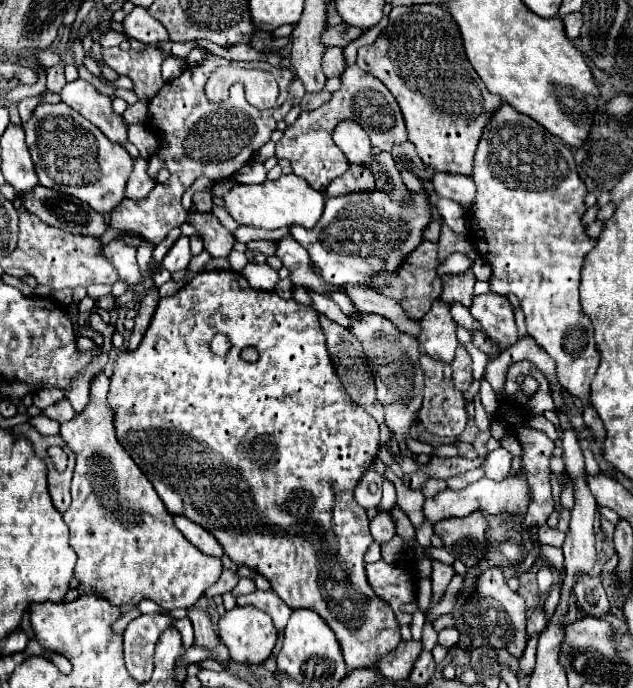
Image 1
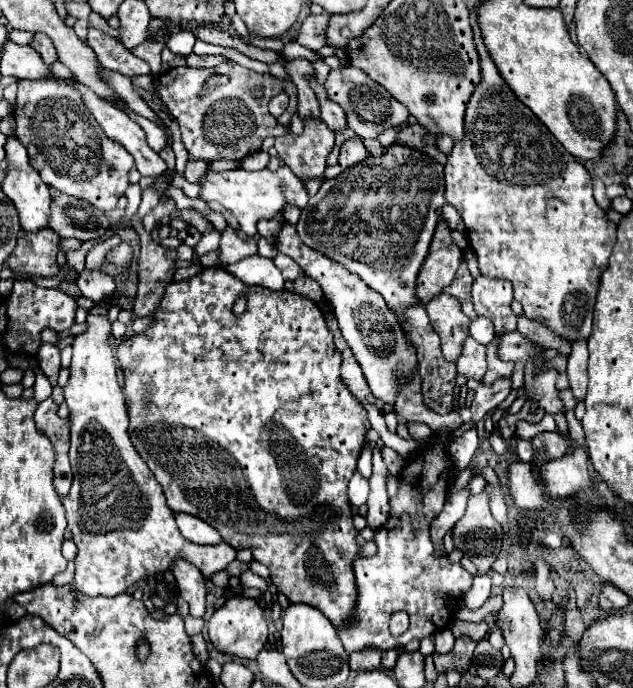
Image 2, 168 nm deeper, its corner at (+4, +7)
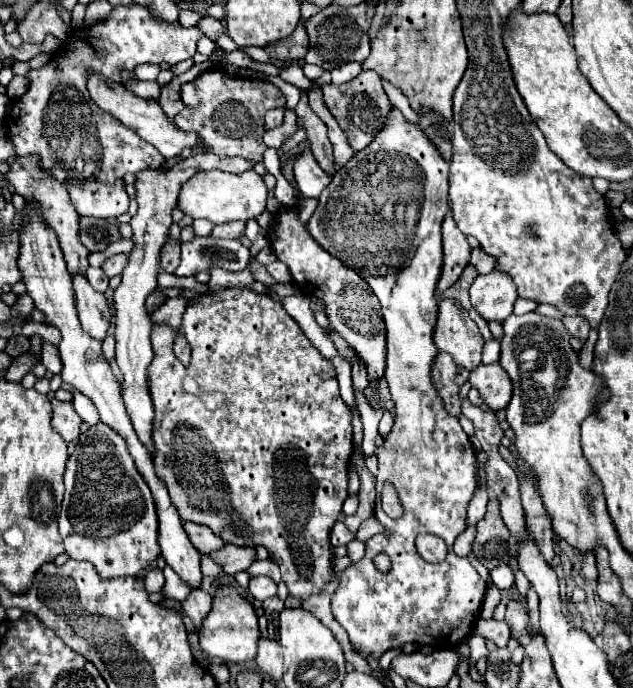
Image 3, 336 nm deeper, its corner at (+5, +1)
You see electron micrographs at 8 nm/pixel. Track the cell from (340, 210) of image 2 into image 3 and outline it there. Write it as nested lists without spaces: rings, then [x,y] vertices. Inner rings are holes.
[[[391,107],[389,111],[389,121],[385,123],[383,131],[379,131],[379,135],[375,135],[375,139],[369,143],[369,147],[365,147],[363,151],[357,151],[331,179],[331,183],[325,187],[325,191],[321,193],[319,197],[319,207],[315,209],[313,217],[309,219],[307,223],[307,229],[309,233],[313,235],[313,239],[325,249],[329,251],[331,255],[335,255],[337,259],[341,259],[343,263],[347,263],[351,269],[355,269],[367,283],[369,287],[373,289],[373,293],[377,295],[379,303],[381,303],[381,309],[383,309],[383,321],[385,321],[385,335],[387,335],[387,369],[385,369],[385,379],[389,383],[389,389],[391,389],[391,397],[393,397],[393,403],[395,403],[395,423],[391,427],[391,433],[385,435],[385,441],[381,447],[377,447],[375,455],[379,459],[379,473],[377,473],[377,501],[375,501],[375,519],[387,527],[387,531],[391,531],[391,537],[385,537],[385,535],[373,535],[371,539],[367,539],[365,547],[365,557],[359,561],[359,563],[353,563],[349,565],[345,571],[339,573],[339,587],[337,591],[333,593],[333,599],[331,599],[331,611],[333,611],[333,617],[339,621],[339,625],[349,633],[349,639],[355,647],[363,649],[361,655],[375,655],[375,657],[381,657],[387,649],[391,647],[401,647],[405,643],[421,643],[421,645],[431,645],[435,649],[439,647],[457,647],[459,643],[465,641],[465,637],[471,635],[471,629],[479,617],[479,611],[481,611],[481,603],[483,603],[483,595],[485,595],[485,581],[481,579],[481,575],[473,569],[473,565],[469,563],[467,557],[457,557],[453,553],[453,543],[455,539],[467,529],[467,503],[471,501],[471,497],[475,495],[475,489],[479,487],[479,479],[477,479],[477,467],[475,467],[475,449],[471,445],[471,441],[467,439],[467,433],[461,429],[459,425],[459,419],[457,417],[451,417],[445,407],[443,407],[443,399],[439,399],[439,393],[435,391],[435,385],[431,381],[431,367],[433,367],[433,361],[437,357],[437,347],[433,343],[433,331],[435,331],[435,323],[437,323],[437,311],[439,311],[439,299],[437,299],[437,293],[435,293],[435,283],[439,281],[439,275],[441,275],[441,269],[443,269],[443,243],[441,243],[441,223],[443,223],[443,217],[445,213],[449,211],[449,199],[447,199],[447,179],[449,179],[449,163],[443,161],[443,157],[439,155],[437,147],[427,139],[427,135],[423,133],[423,129],[417,125],[417,123],[411,123],[403,117],[403,113],[397,109],[397,107]],[[385,481],[391,481],[397,495],[399,495],[399,501],[403,505],[403,517],[399,519],[391,519],[385,515],[385,511],[381,509],[381,489],[385,485]],[[419,533],[433,533],[441,539],[445,539],[447,547],[449,547],[449,555],[443,563],[427,563],[423,561],[423,557],[415,551],[415,537]],[[377,553],[387,553],[389,559],[391,559],[391,571],[389,573],[381,573],[377,571],[375,563],[373,563],[373,557]]]

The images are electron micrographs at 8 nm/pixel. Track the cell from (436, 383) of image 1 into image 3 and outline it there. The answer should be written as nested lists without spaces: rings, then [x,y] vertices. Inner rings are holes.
[[[439,353],[431,371],[433,383],[439,391],[439,395],[443,397],[445,409],[449,415],[453,417],[461,417],[461,397],[459,397],[459,389],[463,383],[469,381],[469,373],[467,369],[461,369],[455,365],[455,361],[451,359],[451,355]]]

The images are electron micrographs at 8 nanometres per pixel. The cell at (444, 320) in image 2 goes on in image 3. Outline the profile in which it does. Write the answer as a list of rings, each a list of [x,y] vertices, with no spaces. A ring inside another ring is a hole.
[[[441,299],[439,317],[435,327],[435,345],[441,353],[449,353],[463,369],[481,365],[483,337],[477,323],[451,299]]]

